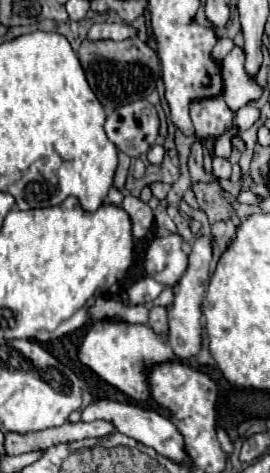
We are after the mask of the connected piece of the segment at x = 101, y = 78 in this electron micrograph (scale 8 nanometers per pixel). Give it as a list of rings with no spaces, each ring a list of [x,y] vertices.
[[[137,37],[115,43],[115,41],[83,41],[79,47],[79,61],[85,69],[91,91],[103,103],[105,111],[117,109],[127,101],[145,99],[153,89],[159,77],[159,57],[157,53]]]

